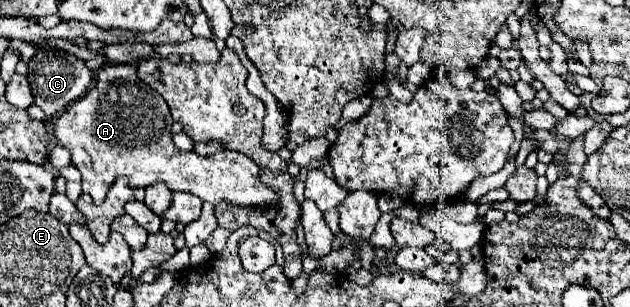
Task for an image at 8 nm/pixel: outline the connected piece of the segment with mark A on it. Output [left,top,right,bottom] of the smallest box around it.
[55,64,279,208]

